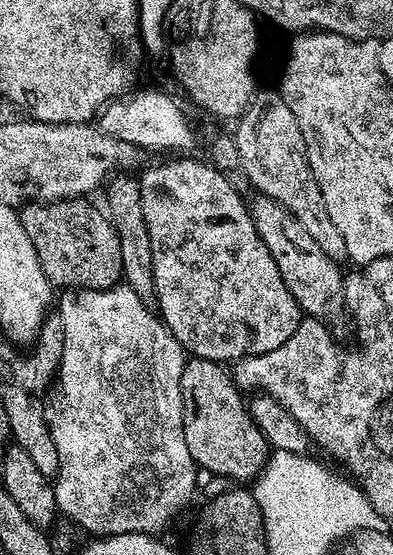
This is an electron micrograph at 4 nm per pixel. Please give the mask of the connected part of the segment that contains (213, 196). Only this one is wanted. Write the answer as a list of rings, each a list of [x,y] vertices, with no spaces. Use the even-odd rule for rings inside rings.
[[[176,155],[173,161],[160,161],[138,177],[142,215],[146,215],[150,249],[154,251],[154,301],[160,304],[159,316],[185,354],[192,357],[235,363],[241,357],[274,351],[300,326],[302,314],[298,303],[290,295],[290,287],[286,287],[274,255],[262,243],[245,198],[207,160],[195,161],[188,156],[192,155]]]

